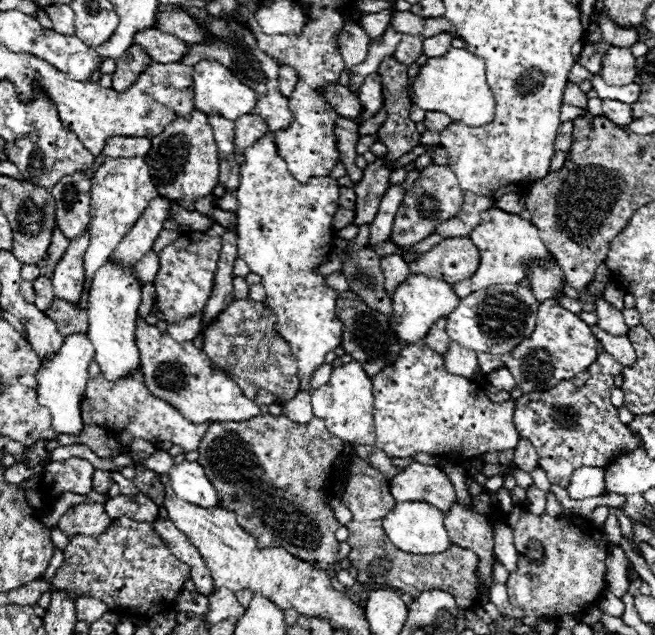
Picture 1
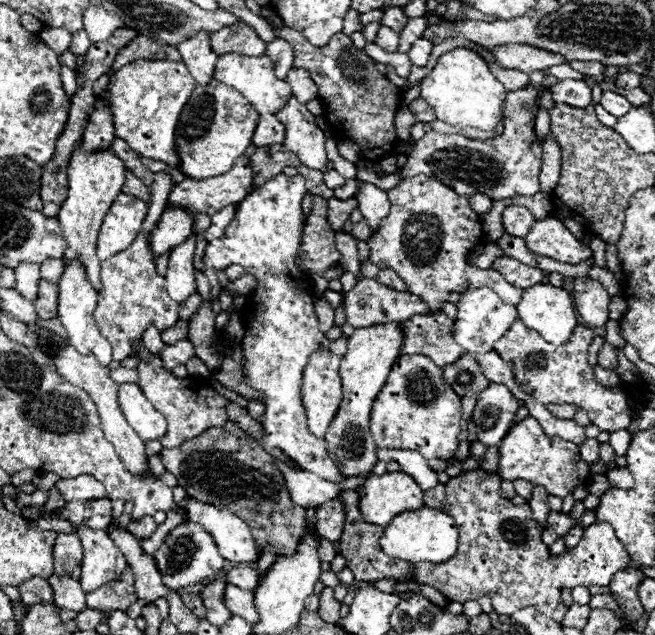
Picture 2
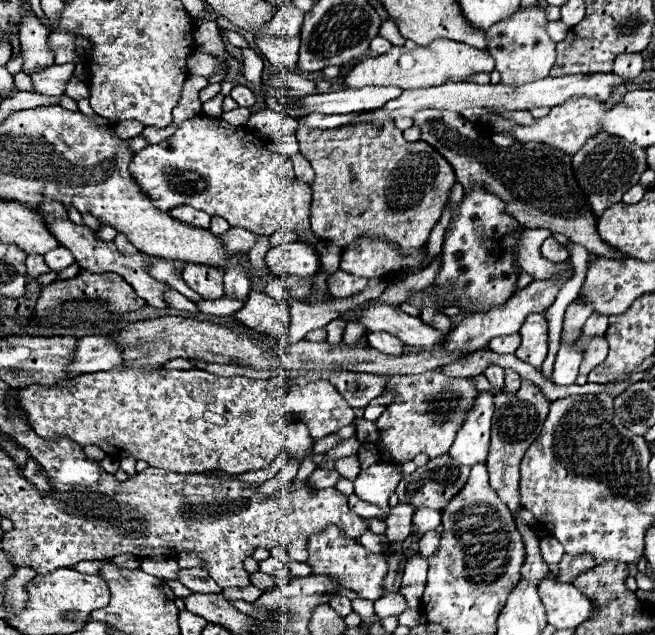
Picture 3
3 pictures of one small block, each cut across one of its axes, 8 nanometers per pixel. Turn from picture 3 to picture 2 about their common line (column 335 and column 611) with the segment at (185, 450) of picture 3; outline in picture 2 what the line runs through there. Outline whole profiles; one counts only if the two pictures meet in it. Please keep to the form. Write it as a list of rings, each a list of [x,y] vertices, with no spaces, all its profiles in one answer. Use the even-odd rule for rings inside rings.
[[[516,320],[508,334],[500,338],[494,350],[508,362],[516,374],[520,388],[540,404],[576,404],[584,410],[600,432],[616,432],[628,428],[632,422],[632,408],[622,388],[604,388],[596,382],[594,370],[588,362],[588,346],[594,338],[592,328],[578,324],[566,344],[554,346],[546,342],[536,330],[528,330]]]

